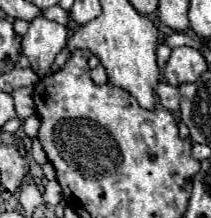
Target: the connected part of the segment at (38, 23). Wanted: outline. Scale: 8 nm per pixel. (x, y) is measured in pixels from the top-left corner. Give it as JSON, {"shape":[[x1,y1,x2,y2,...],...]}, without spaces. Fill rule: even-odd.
{"shape":[[37,16,35,20,31,20,21,46,23,46,23,54,37,70,39,78,51,74,49,66,53,64,55,56,65,48,67,32,69,32,67,26,55,20,47,20,43,16]]}

